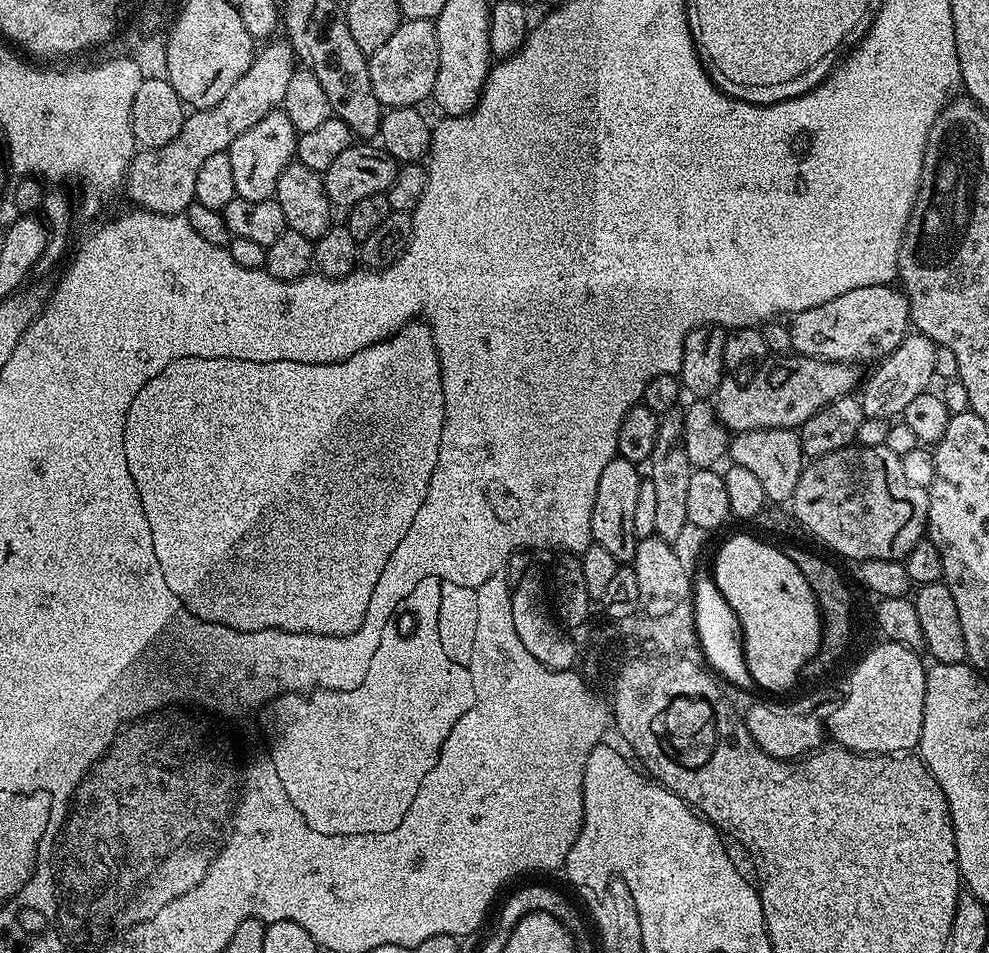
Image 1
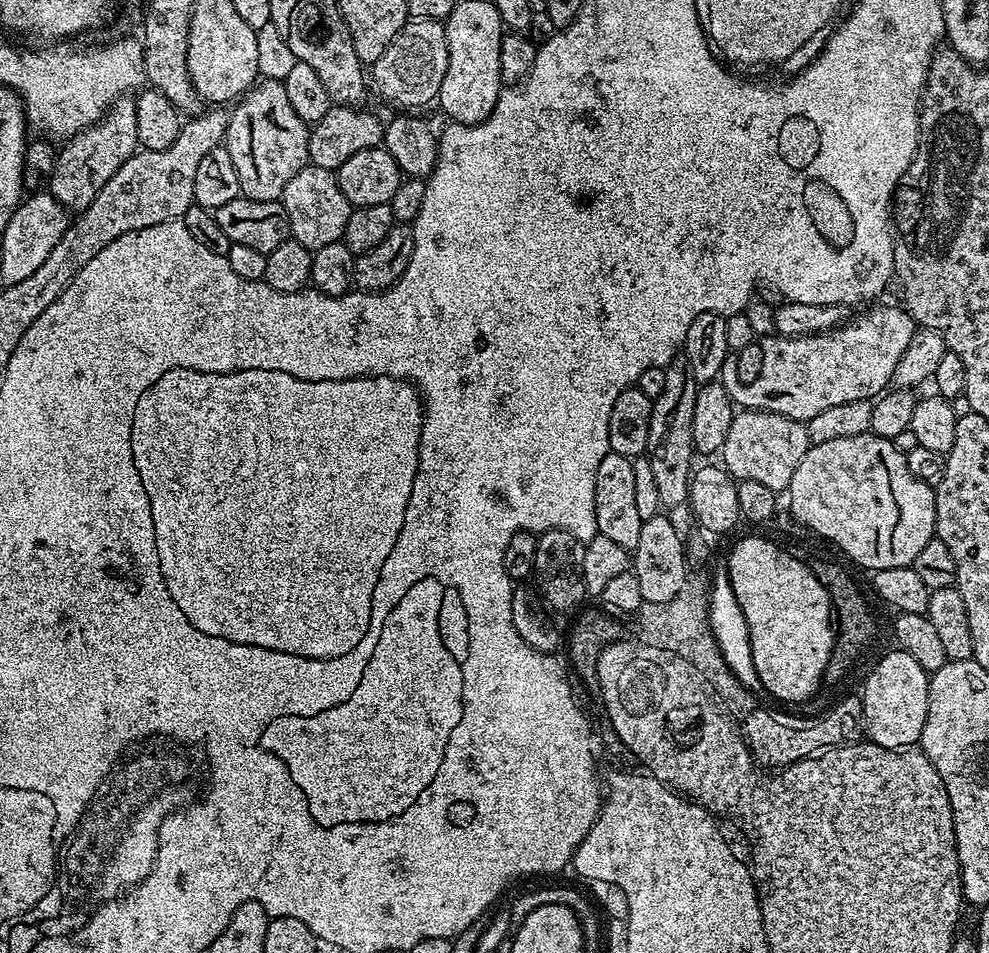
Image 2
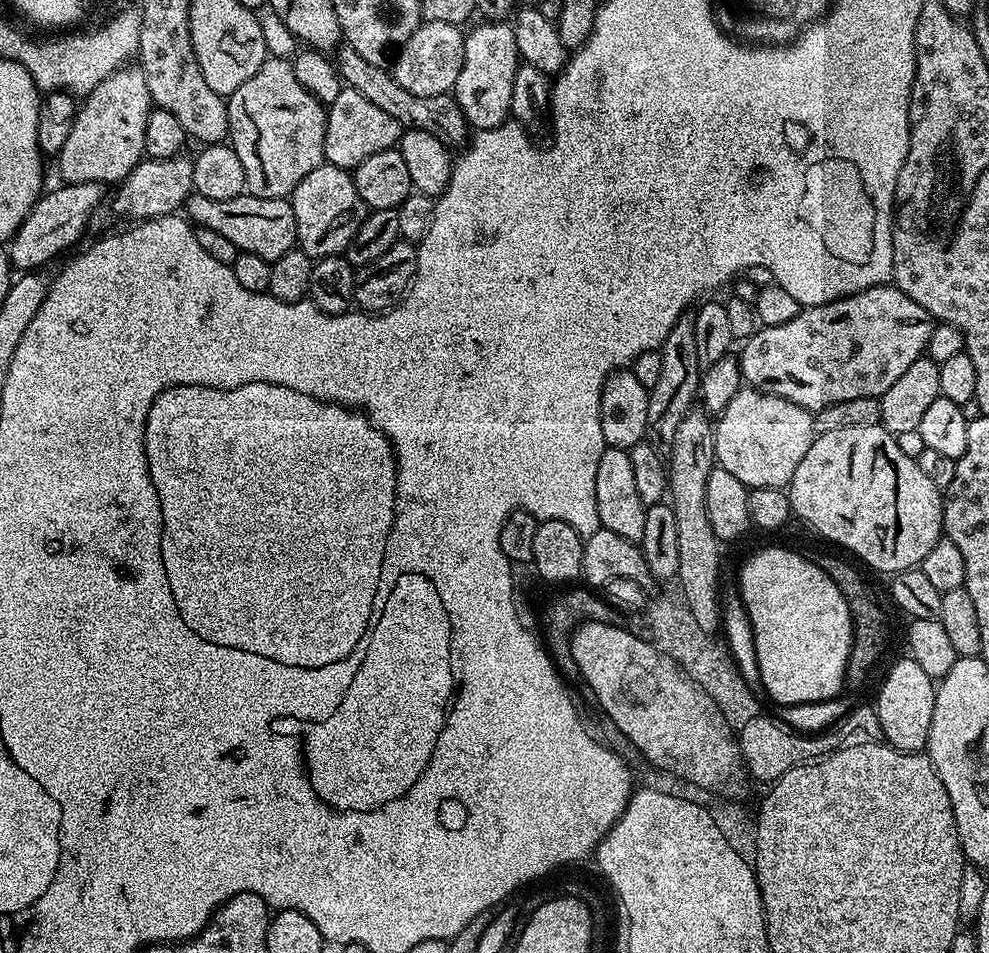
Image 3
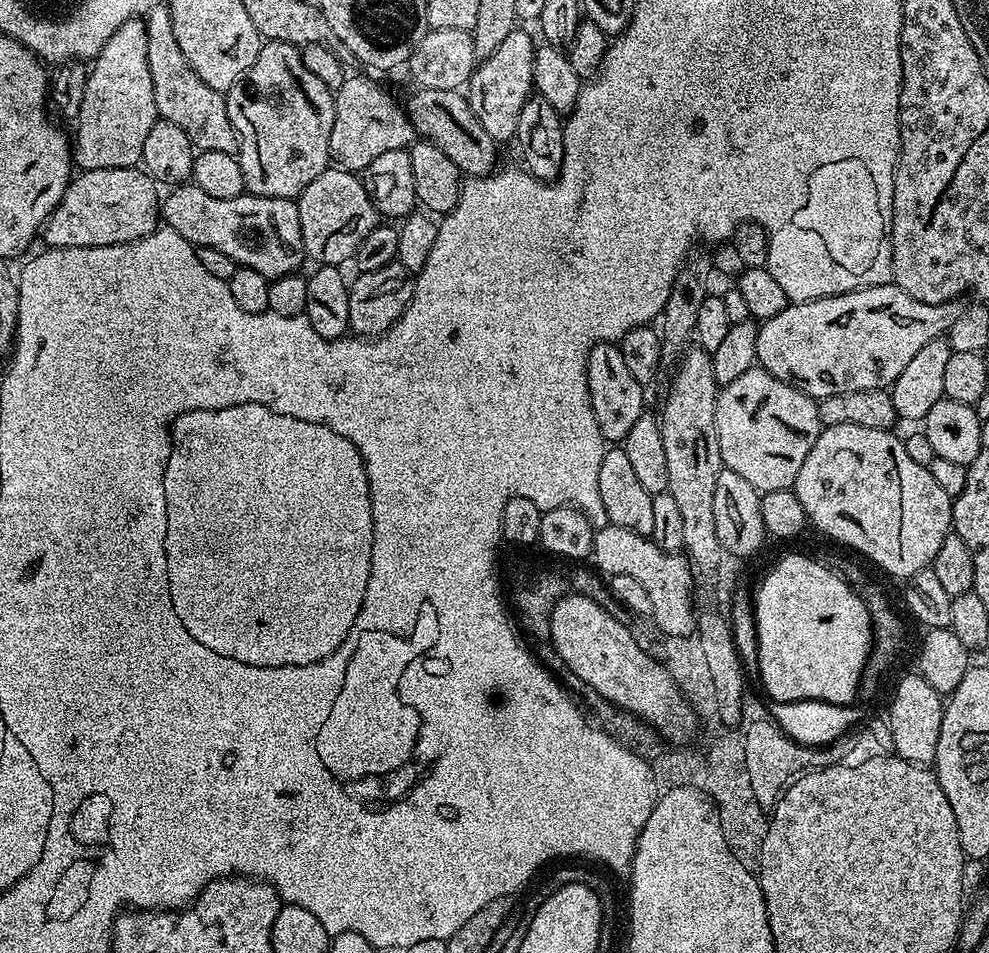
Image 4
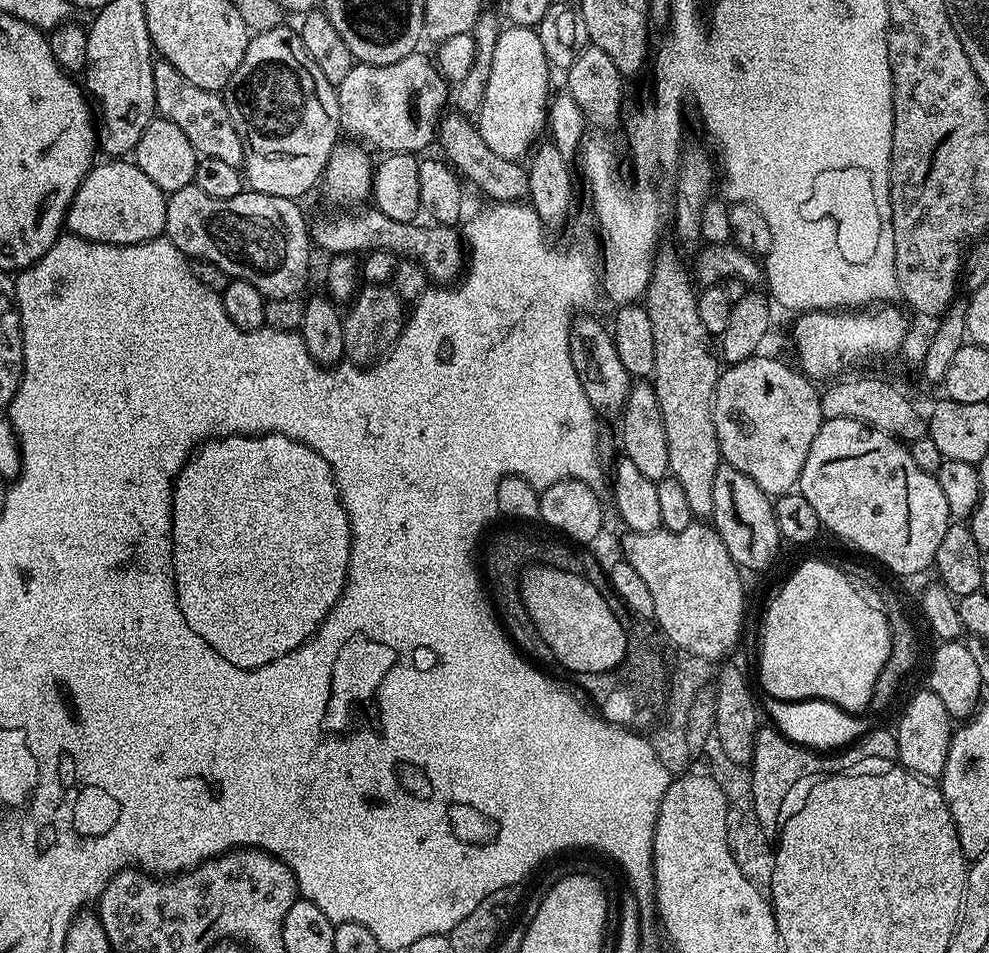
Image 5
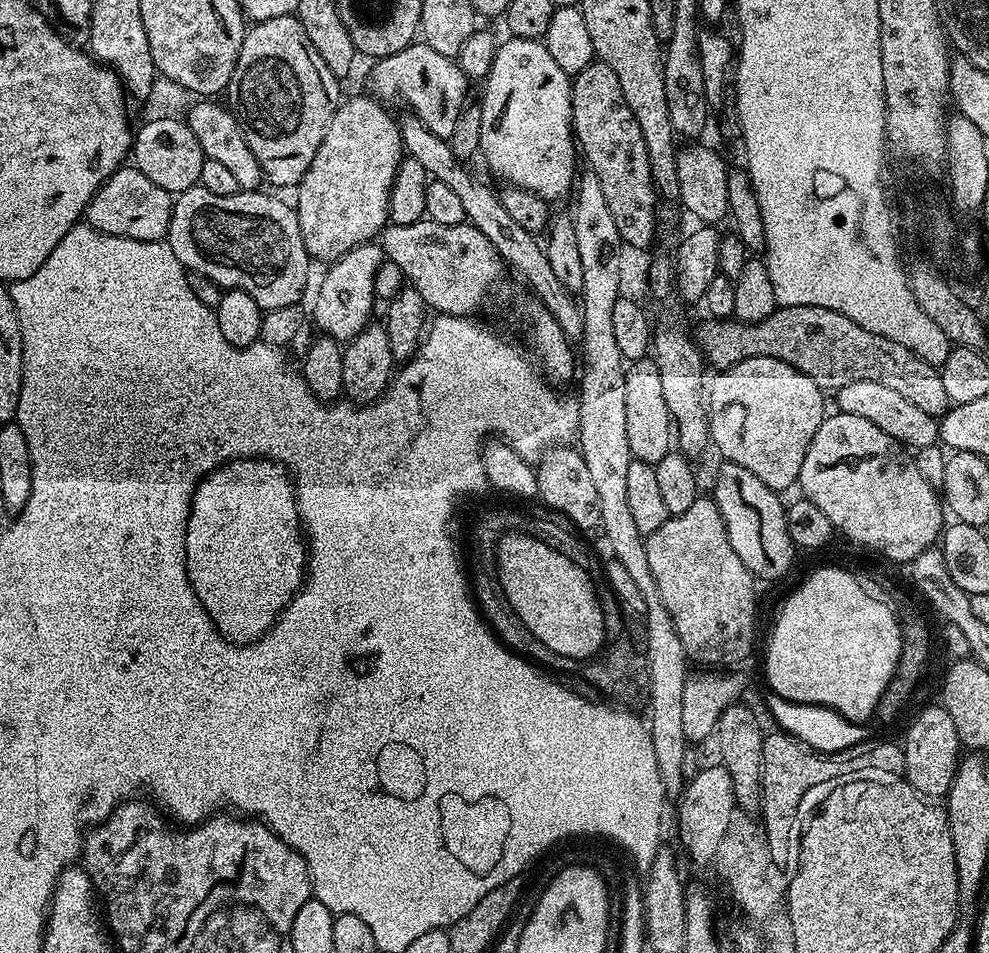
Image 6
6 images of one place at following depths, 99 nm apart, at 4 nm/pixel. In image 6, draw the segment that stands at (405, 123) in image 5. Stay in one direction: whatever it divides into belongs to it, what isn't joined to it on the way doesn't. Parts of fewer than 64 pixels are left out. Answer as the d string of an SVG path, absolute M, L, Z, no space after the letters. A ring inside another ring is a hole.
M413 42L397 53L377 59L372 65L373 97L389 102L395 96L401 96L409 104L411 115L417 116L425 126L443 140L449 141L454 134L458 116L462 114L469 99L470 81L453 57L438 54L430 50L423 42Z

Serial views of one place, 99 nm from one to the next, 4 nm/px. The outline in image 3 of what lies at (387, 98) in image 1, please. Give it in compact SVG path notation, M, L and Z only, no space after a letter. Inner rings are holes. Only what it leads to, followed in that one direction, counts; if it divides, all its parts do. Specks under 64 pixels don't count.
M424 20L420 27L410 34L408 40L399 46L397 56L391 61L390 71L398 86L405 87L412 94L423 96L449 95L456 87L458 74L462 74L464 37L465 33L459 24Z

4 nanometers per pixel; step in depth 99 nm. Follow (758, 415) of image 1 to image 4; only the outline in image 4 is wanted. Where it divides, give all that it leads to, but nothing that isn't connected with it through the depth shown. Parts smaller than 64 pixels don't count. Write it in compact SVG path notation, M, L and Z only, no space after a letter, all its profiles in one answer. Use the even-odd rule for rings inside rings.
M896 283L859 288L841 296L808 300L805 304L789 303L774 318L759 325L756 364L774 378L794 384L807 396L819 402L834 394L850 394L854 390L888 390L926 342L943 337L962 318L969 301L964 298L928 305L910 298Z

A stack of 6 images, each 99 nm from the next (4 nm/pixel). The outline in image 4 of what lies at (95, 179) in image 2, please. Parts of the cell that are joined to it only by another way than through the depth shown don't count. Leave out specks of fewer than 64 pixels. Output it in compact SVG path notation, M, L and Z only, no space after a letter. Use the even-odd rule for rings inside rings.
M137 18L122 22L110 42L91 61L86 82L86 98L82 98L80 114L74 121L74 164L80 170L114 170L134 168L142 161L142 146L157 122L154 106L154 82L150 82L150 62L146 62L146 26Z

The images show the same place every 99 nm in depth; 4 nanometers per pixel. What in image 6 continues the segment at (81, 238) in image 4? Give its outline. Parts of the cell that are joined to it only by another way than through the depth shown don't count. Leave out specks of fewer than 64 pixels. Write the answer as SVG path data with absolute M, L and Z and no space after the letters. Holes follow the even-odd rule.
M122 166L92 195L86 209L86 222L99 232L122 238L164 240L170 226L173 203L173 193L162 190L162 186L154 186L154 182L150 182L150 178L135 166Z

